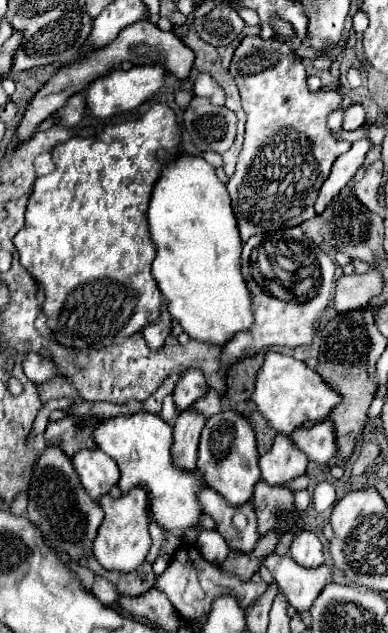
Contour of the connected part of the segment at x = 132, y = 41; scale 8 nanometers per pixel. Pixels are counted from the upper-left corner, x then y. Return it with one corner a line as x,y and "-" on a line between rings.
136,21
136,23
128,25
124,31
120,31
120,35
110,45
88,53
88,57
84,57
82,61
78,61
78,63
74,61
72,65
68,65
68,67
60,69
56,75
52,75
50,81
30,101
24,119
22,119
20,127
16,129
16,139
20,139
20,141
30,139
36,125
42,123
44,119
48,119
56,109
60,109
68,97
84,91
94,79
106,75
112,67
118,67
122,61
130,61
132,65
158,65
158,67
164,67
166,73
184,81
190,77
194,59
196,59
194,51
188,45
184,45
184,41
180,37
176,37
172,31
160,31
150,21

